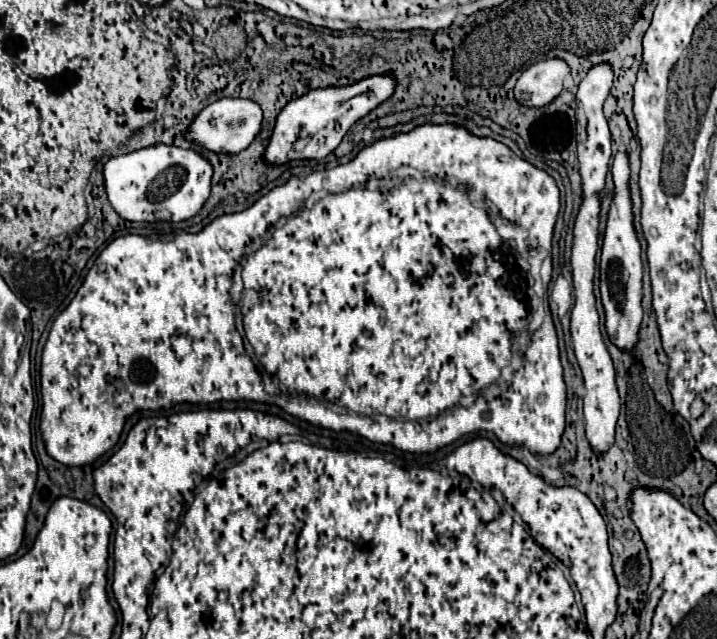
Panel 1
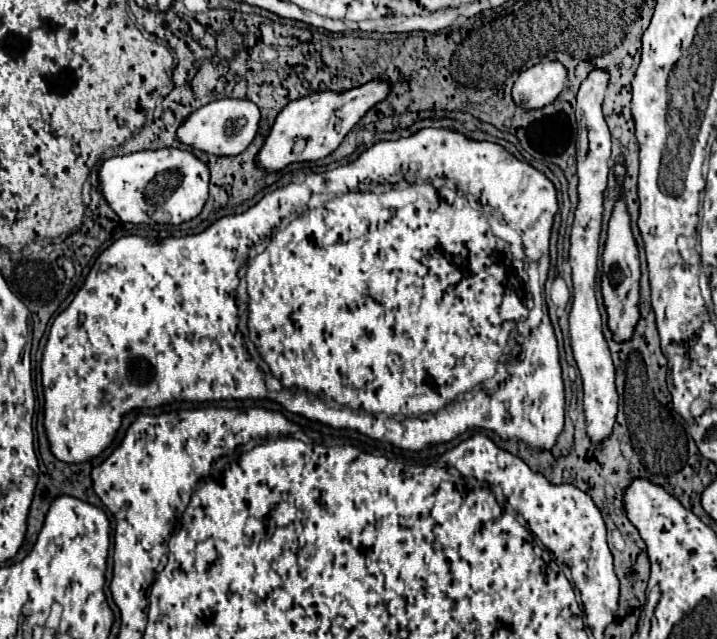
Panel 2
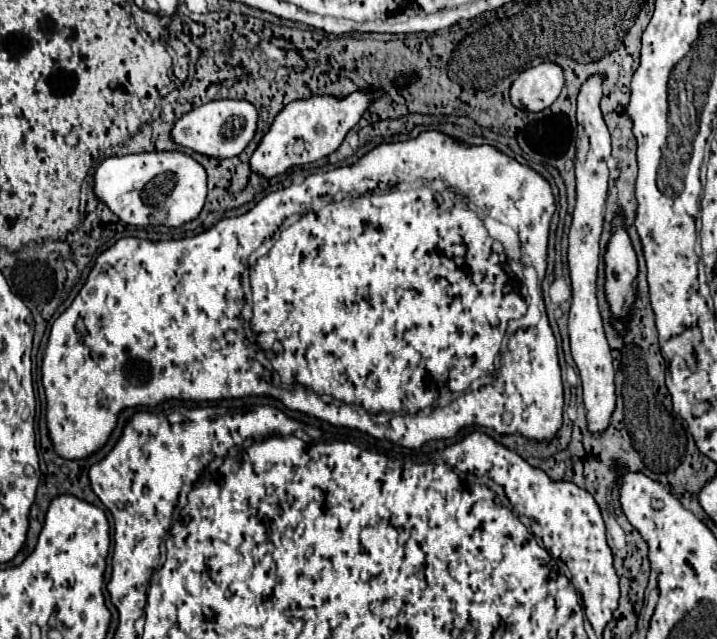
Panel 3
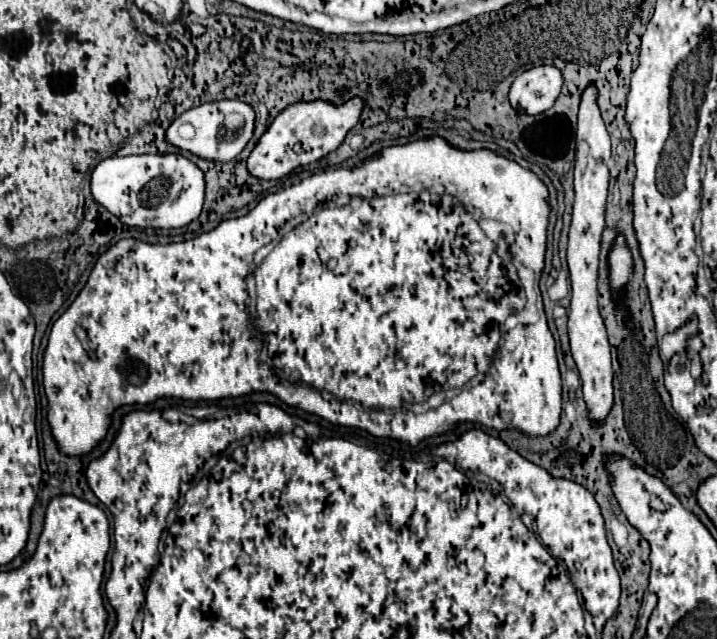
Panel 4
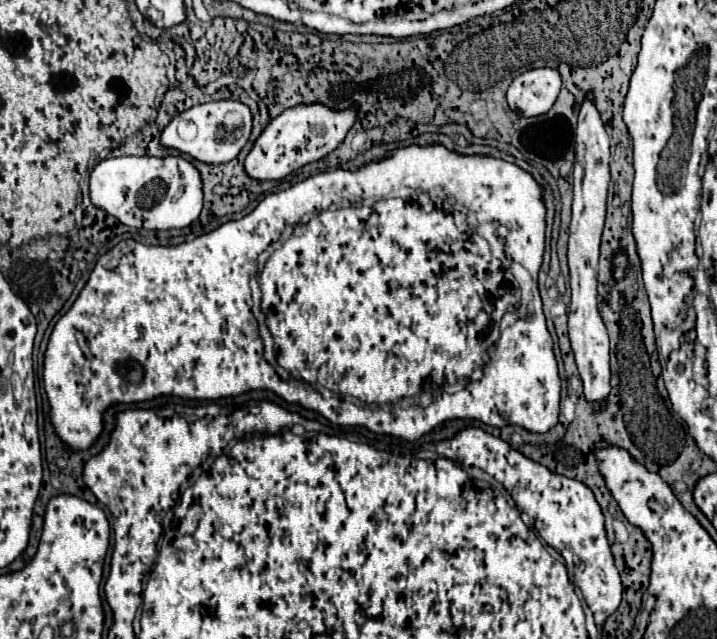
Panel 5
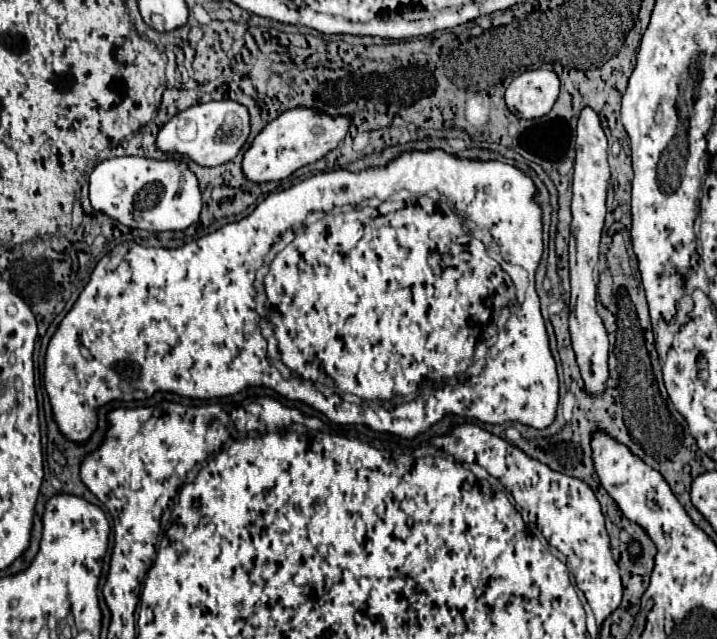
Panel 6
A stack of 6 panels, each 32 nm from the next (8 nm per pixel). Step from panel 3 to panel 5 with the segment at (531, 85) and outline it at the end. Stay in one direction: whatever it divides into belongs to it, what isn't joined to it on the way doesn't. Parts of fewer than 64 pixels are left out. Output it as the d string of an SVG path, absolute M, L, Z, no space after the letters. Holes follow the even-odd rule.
M552 68L524 72L512 80L506 92L508 106L526 118L546 114L558 98L560 84L560 74Z

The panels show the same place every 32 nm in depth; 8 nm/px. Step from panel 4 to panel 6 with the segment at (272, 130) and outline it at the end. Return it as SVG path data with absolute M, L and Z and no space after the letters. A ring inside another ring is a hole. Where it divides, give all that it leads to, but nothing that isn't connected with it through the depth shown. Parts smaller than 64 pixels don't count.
M294 108L284 114L280 114L276 120L266 124L258 136L254 138L252 146L246 150L242 158L242 172L244 178L260 184L260 182L272 182L272 180L284 180L294 170L320 160L330 150L334 150L340 140L346 136L350 126L350 120L346 116L338 116L332 120L332 116L324 116L322 112L308 112L306 108Z

